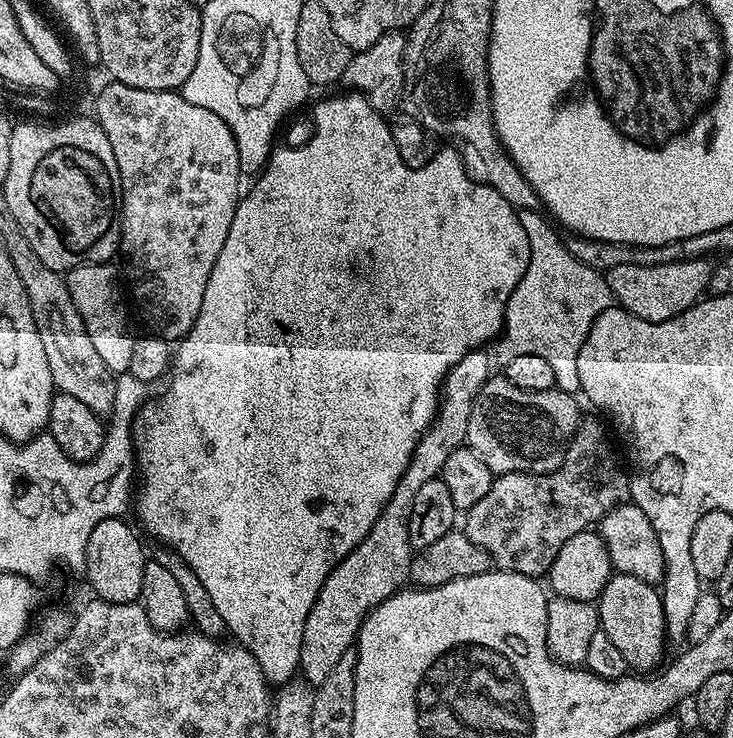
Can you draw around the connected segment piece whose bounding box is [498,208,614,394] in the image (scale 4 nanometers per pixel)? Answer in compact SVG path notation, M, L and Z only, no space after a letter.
M521 208L519 214L522 230L530 238L530 266L526 266L526 274L522 274L514 294L510 294L510 302L506 302L504 327L498 340L499 363L514 362L521 354L538 354L553 368L556 387L561 392L576 394L580 392L578 354L582 342L586 342L586 334L590 334L598 314L613 307L612 291L601 273L582 266L566 250L561 233L547 219L544 221L540 212Z

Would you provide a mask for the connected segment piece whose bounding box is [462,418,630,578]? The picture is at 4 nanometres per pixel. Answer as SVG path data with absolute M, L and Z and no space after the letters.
M581 419L558 470L541 476L533 472L496 476L489 492L463 513L462 530L470 542L490 554L499 571L547 577L558 550L574 534L589 531L617 506L629 503L630 476L622 460L620 465L605 428L596 420Z

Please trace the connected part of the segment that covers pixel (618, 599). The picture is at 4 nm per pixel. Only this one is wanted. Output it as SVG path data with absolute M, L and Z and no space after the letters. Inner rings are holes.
M613 574L602 590L598 609L599 631L614 642L622 658L626 658L629 669L640 674L651 673L651 668L663 658L666 645L666 618L660 592L653 585L642 582L642 578Z

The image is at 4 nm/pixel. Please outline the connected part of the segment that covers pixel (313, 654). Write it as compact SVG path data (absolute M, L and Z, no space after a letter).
M477 350L466 354L466 358L462 358L462 362L458 362L446 374L444 385L440 387L440 407L436 409L436 417L418 442L402 478L398 478L398 486L394 486L390 502L386 502L366 538L362 538L362 542L358 542L358 546L354 546L354 550L350 550L350 554L346 554L346 558L342 558L342 562L330 570L326 582L322 582L322 590L318 590L314 606L310 606L310 614L302 630L298 672L308 684L315 686L326 682L334 666L338 666L338 658L342 658L342 654L355 645L364 619L382 602L386 602L386 598L409 583L414 555L410 542L410 510L414 510L414 497L425 482L437 479L443 473L446 458L450 458L454 450L465 447L470 410L478 398L478 390L482 390L494 372L492 360L486 353Z

